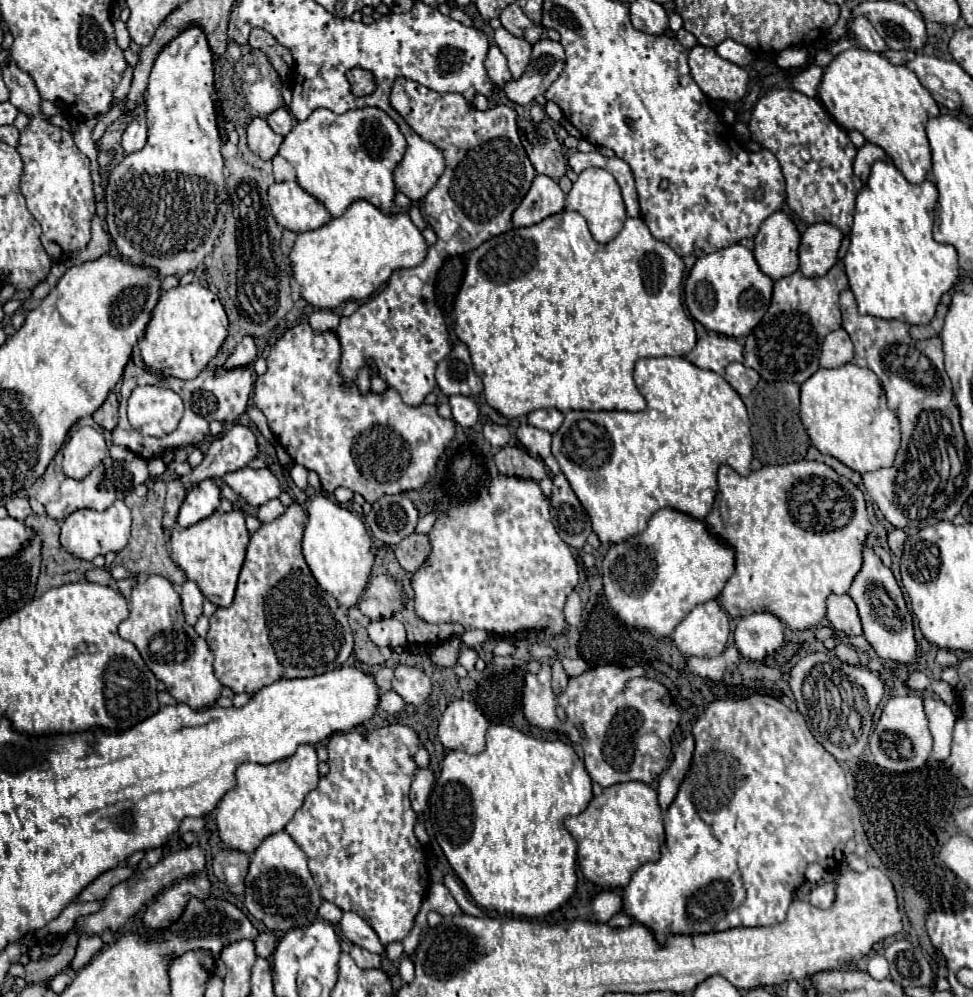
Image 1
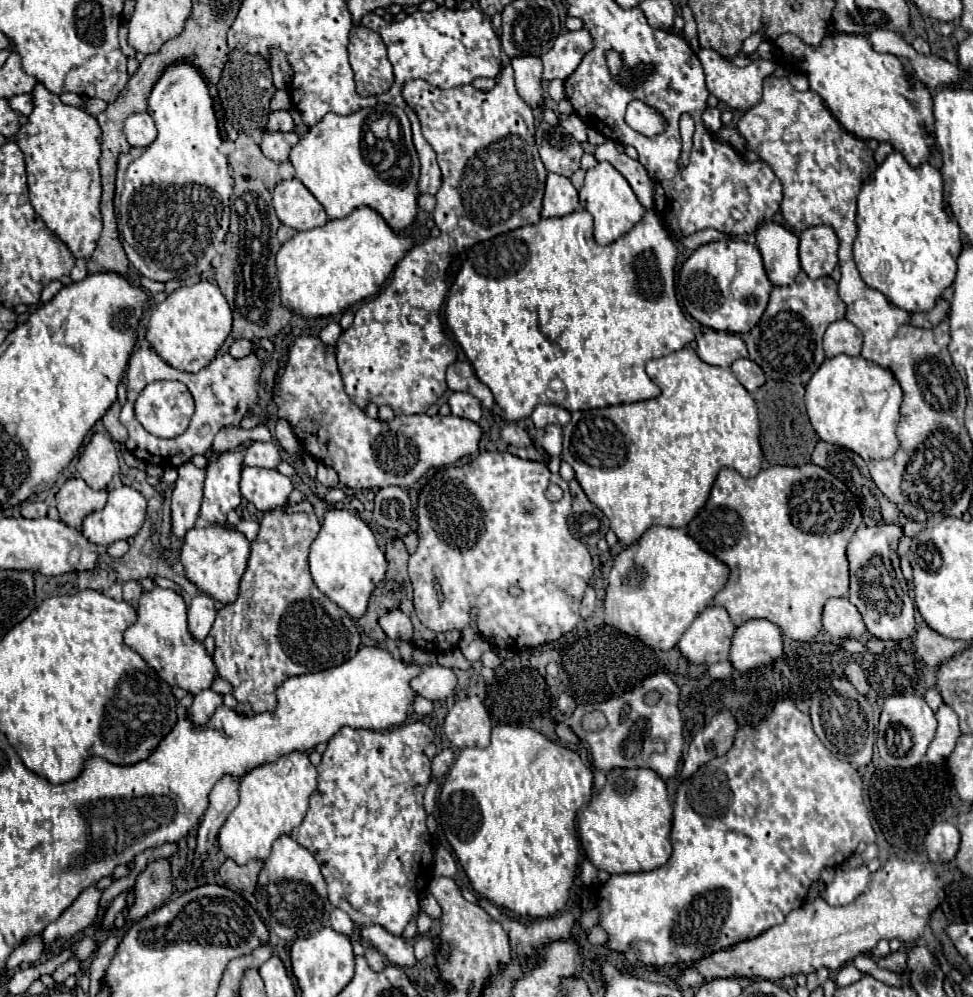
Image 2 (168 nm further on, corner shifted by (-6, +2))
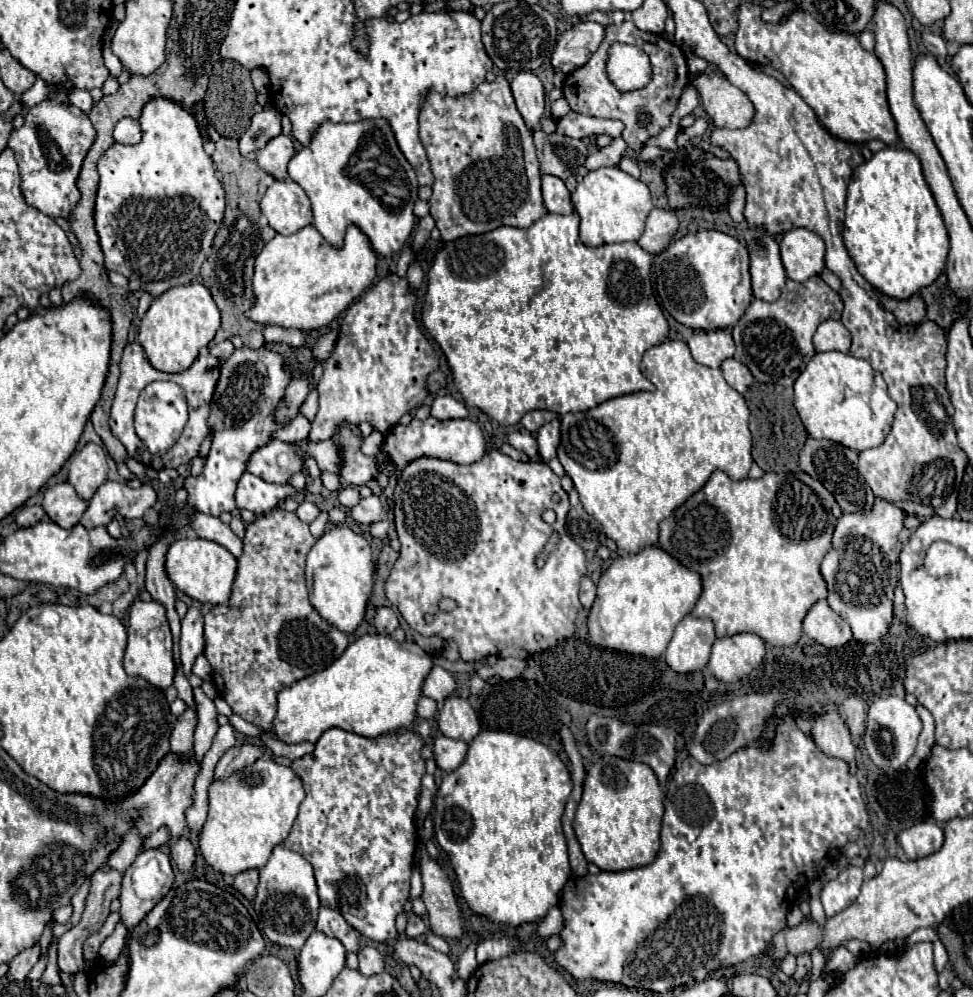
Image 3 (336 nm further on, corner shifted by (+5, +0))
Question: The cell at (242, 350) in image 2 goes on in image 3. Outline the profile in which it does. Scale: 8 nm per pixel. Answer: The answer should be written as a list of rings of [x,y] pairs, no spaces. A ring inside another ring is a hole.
[[[222,341],[222,343],[214,345],[214,347],[210,349],[210,353],[212,353],[214,357],[218,357],[218,359],[226,361],[226,359],[234,353],[234,345],[232,345],[232,341]]]

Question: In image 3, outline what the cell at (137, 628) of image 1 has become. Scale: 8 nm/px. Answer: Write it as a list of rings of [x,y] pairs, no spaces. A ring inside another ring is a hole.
[[[136,599],[130,607],[128,619],[128,645],[124,651],[124,671],[128,675],[140,675],[148,683],[158,689],[168,689],[176,677],[176,661],[174,661],[174,639],[170,633],[170,625],[166,619],[166,609],[158,601],[142,601]]]

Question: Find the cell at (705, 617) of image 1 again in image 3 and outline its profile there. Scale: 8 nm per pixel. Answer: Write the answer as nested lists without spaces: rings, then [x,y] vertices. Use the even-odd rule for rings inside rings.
[[[686,615],[676,627],[672,641],[664,653],[664,659],[676,673],[702,671],[708,665],[714,641],[716,633],[714,623],[710,619]]]

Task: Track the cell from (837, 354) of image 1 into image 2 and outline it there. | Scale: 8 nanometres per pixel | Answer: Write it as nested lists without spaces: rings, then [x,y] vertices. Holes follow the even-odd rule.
[[[847,319],[831,323],[823,335],[823,349],[829,359],[839,353],[859,355],[861,343],[863,343],[861,331],[853,323],[849,323]]]

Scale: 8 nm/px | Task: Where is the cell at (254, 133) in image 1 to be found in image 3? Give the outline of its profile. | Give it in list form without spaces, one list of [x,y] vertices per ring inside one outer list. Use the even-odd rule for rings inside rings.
[[[278,135],[266,143],[266,147],[256,151],[258,165],[274,175],[274,179],[286,179],[286,165],[294,155],[294,141],[288,135]]]

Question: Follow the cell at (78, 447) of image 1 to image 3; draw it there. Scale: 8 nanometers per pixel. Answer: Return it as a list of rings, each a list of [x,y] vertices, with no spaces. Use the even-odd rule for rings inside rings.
[[[88,443],[68,459],[68,483],[82,499],[92,499],[96,489],[106,481],[106,453],[100,445]]]

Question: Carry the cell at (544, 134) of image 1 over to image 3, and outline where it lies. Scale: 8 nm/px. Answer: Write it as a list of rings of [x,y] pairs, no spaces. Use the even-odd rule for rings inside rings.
[[[542,129],[534,131],[534,145],[540,161],[540,171],[560,179],[568,179],[588,155],[588,149],[580,139],[572,139],[560,133],[546,135]]]

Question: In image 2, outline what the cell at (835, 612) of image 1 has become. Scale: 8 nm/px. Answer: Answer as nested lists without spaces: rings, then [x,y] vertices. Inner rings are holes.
[[[829,599],[825,603],[823,629],[837,639],[861,639],[867,631],[857,607],[849,599]]]

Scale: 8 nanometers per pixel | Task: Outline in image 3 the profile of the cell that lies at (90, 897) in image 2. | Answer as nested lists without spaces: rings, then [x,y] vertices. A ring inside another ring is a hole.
[[[34,943],[32,947],[28,947],[22,953],[18,953],[10,961],[10,971],[8,971],[10,981],[24,981],[26,975],[30,973],[30,969],[36,965],[38,957],[40,957],[40,943]]]

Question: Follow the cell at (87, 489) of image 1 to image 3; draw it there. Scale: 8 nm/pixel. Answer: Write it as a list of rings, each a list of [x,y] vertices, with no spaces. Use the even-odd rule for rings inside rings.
[[[58,483],[44,493],[42,509],[46,509],[46,515],[54,523],[64,529],[72,529],[88,509],[88,501],[80,499],[70,483]]]

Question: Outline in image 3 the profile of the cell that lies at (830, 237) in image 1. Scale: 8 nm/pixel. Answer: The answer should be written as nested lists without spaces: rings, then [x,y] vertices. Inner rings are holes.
[[[792,229],[780,239],[782,263],[788,279],[806,281],[824,269],[824,241],[810,229]]]

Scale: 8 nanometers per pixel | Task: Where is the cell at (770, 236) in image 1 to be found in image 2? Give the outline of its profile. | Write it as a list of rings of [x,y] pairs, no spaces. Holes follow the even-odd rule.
[[[769,223],[757,231],[757,247],[761,251],[769,281],[775,287],[791,285],[801,271],[797,235],[779,223]]]

